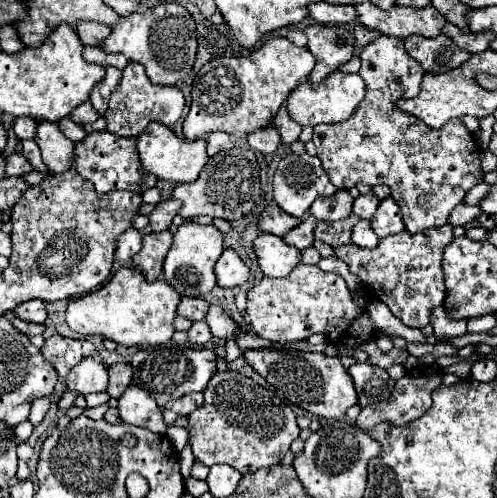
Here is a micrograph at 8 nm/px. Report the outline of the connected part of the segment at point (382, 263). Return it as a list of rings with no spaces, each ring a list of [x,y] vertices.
[[[447,223],[417,235],[401,231],[397,235],[383,237],[373,249],[361,249],[353,243],[347,243],[343,247],[335,247],[335,257],[345,261],[349,271],[363,281],[365,289],[375,299],[383,301],[397,319],[401,319],[407,327],[421,329],[429,323],[431,309],[443,305],[445,283],[441,271],[441,255],[447,243],[451,243],[451,237],[453,227]]]

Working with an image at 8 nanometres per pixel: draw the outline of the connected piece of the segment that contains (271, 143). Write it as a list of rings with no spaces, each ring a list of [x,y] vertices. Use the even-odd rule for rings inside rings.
[[[273,125],[263,127],[263,129],[255,131],[255,133],[249,133],[247,141],[249,141],[249,147],[253,151],[261,151],[261,153],[273,153],[273,151],[277,151],[277,147],[281,143],[279,131]]]

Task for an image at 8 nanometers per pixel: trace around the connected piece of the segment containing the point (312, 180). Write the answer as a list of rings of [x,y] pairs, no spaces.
[[[301,153],[301,155],[287,155],[281,159],[277,171],[275,171],[275,177],[273,177],[273,199],[275,203],[289,215],[301,219],[305,215],[305,211],[311,207],[311,203],[317,199],[317,197],[323,197],[323,195],[331,195],[335,193],[335,185],[329,181],[327,173],[323,171],[321,167],[321,161],[317,157],[311,157],[307,153]]]

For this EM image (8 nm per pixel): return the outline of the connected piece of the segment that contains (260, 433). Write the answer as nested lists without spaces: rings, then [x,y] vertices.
[[[217,371],[211,377],[211,381],[207,383],[203,395],[205,395],[203,405],[189,415],[189,427],[191,427],[193,455],[197,457],[197,461],[201,461],[209,467],[215,463],[227,463],[243,475],[253,473],[257,469],[277,465],[281,461],[281,457],[289,451],[291,441],[299,437],[295,413],[289,409],[289,405],[285,405],[281,399],[273,397],[271,393],[267,393],[267,389],[263,389],[253,379],[249,379],[241,373]]]

